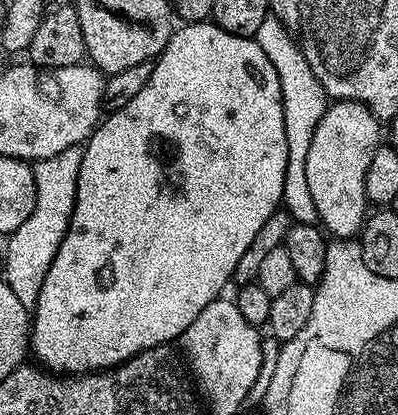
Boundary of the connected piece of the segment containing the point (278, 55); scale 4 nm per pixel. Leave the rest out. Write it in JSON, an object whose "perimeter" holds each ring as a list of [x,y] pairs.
{"perimeter":[[[268,17],[260,25],[256,36],[260,49],[276,69],[280,77],[280,93],[284,105],[284,137],[288,145],[288,169],[284,173],[284,210],[294,223],[318,223],[316,205],[312,205],[312,193],[308,193],[308,180],[304,174],[304,161],[308,161],[308,145],[312,145],[312,133],[320,125],[328,106],[328,96],[320,81],[312,73],[312,65],[304,57],[299,42],[279,19]]]}

